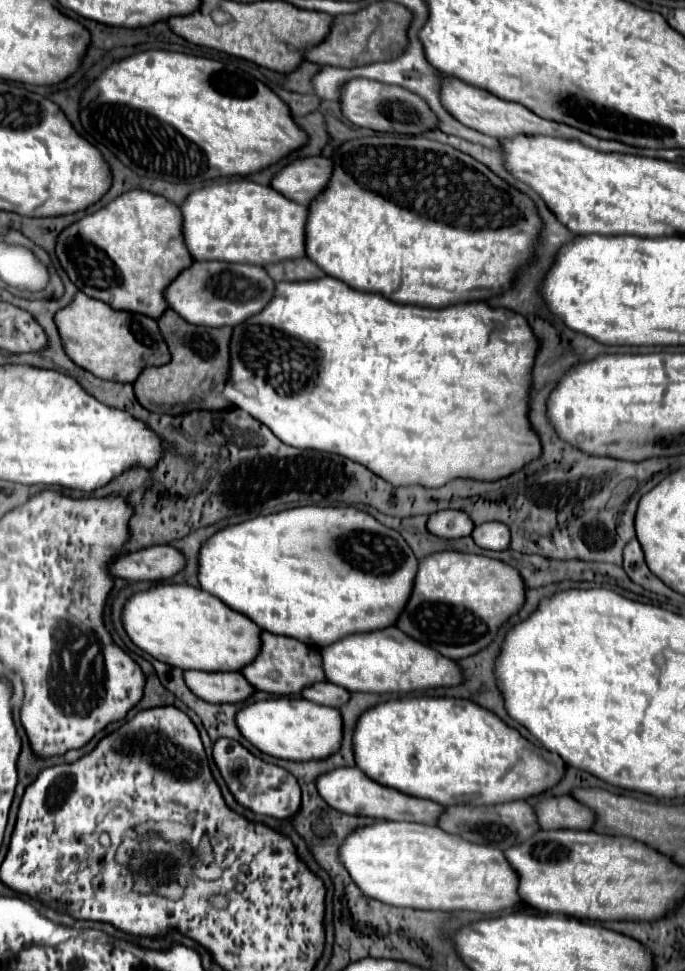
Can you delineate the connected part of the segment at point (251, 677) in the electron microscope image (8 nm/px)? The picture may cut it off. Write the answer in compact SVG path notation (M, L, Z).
M261 632L261 650L253 662L241 668L241 674L255 690L263 690L269 694L299 694L301 688L313 682L325 680L323 670L319 668L319 650L307 646L295 638L277 636L269 632Z

